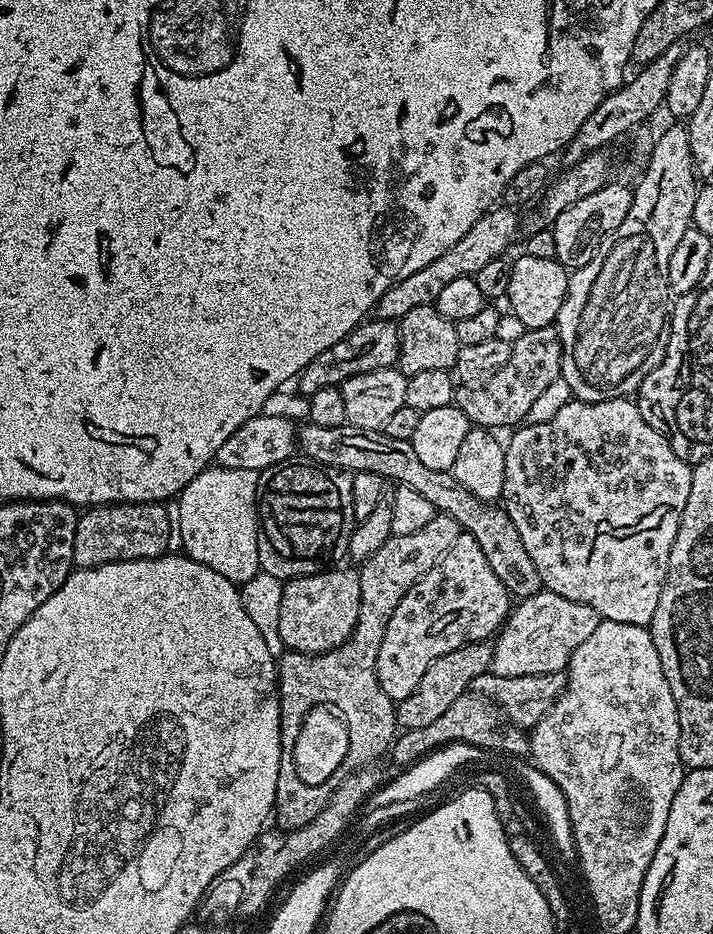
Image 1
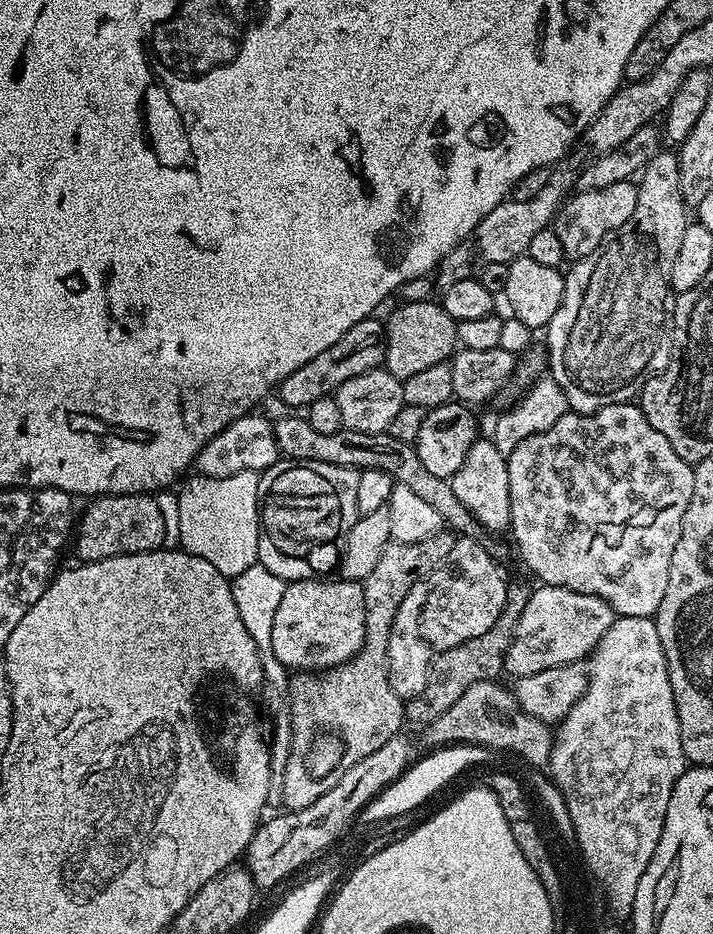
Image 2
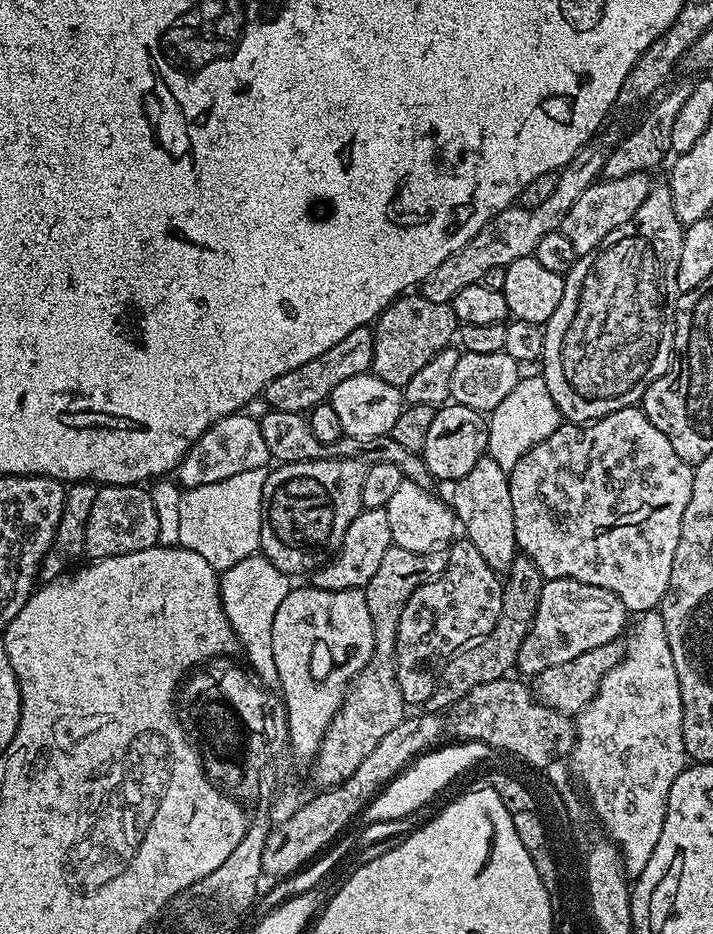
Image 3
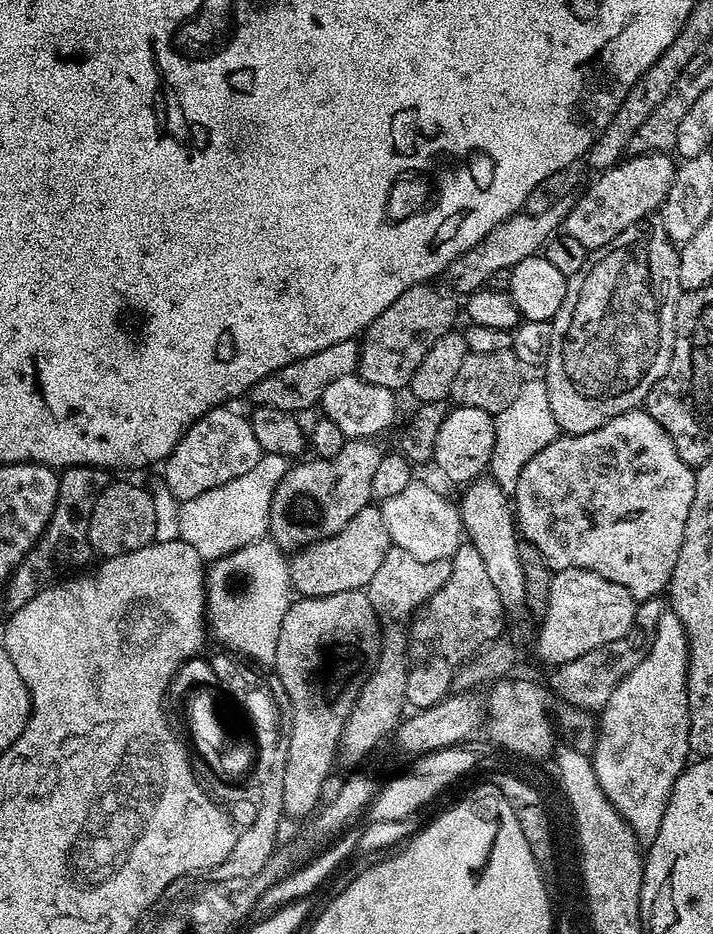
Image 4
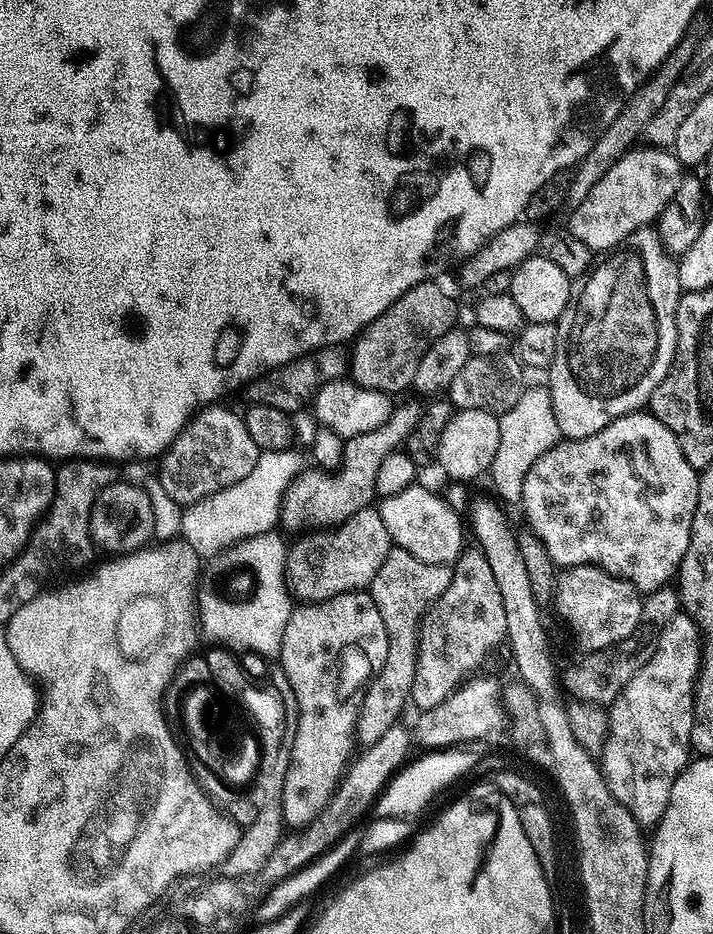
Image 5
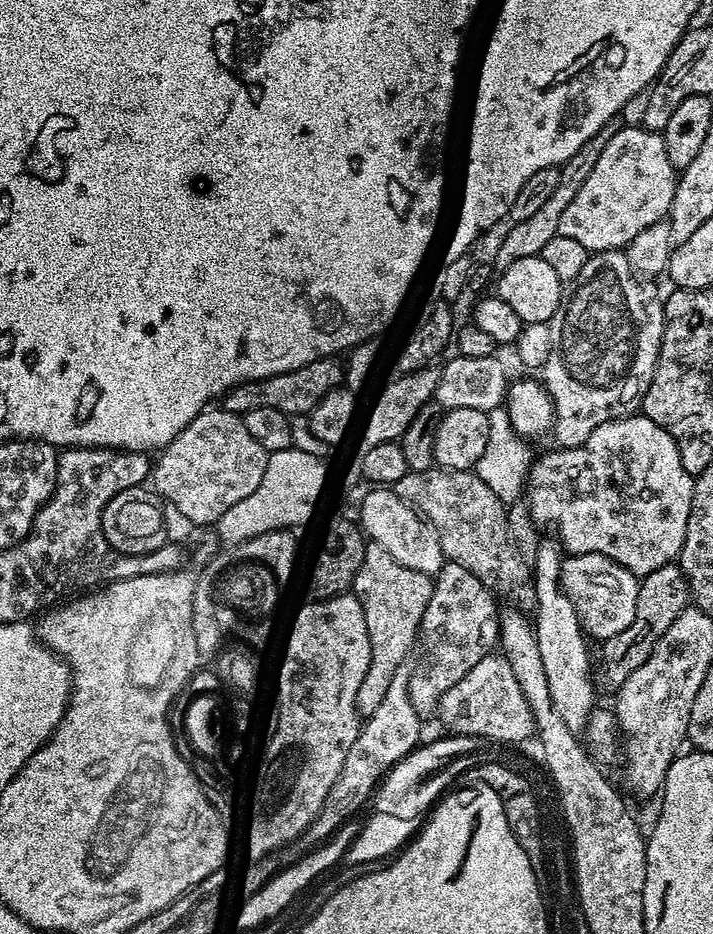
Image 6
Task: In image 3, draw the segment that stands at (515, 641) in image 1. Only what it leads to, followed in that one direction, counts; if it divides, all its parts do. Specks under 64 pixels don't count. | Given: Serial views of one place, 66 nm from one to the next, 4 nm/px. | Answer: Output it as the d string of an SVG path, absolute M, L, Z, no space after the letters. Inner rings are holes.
M570 578L545 580L542 586L542 598L538 598L538 610L532 619L530 630L522 642L522 650L518 650L516 668L524 671L528 678L542 674L549 666L559 666L562 662L570 662L570 658L578 658L578 654L586 654L586 650L594 650L603 644L611 644L617 639L620 631L625 631L624 623L630 619L630 613L624 603L610 590L602 590L602 586L590 586L586 582L578 582Z

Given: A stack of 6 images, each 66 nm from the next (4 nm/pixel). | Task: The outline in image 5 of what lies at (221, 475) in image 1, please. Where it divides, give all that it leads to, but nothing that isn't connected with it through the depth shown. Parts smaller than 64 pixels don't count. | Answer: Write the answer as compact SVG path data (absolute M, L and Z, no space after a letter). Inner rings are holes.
M296 450L287 452L261 452L258 462L254 462L254 470L242 478L242 482L234 482L234 486L226 486L214 494L210 494L197 504L185 507L180 516L179 535L202 558L209 558L224 552L228 547L238 543L242 539L252 535L271 532L280 524L280 508L284 505L284 494L292 487L294 481L300 476L305 467L304 460L296 453Z

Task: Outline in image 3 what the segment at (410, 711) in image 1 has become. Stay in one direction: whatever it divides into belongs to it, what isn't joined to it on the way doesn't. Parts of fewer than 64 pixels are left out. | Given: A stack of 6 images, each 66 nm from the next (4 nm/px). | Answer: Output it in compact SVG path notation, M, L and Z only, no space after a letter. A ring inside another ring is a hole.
M518 554L503 579L502 614L494 626L494 630L479 640L451 653L443 661L442 675L438 680L436 693L426 705L429 713L443 713L443 708L456 705L464 695L479 685L485 685L494 679L507 677L516 668L518 650L522 650L522 642L532 625L534 614L538 610L538 598L542 598L544 575L534 566L528 556Z

